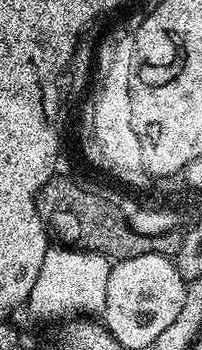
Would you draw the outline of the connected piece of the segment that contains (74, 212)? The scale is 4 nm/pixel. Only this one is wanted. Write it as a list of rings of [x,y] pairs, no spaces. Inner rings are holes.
[[[53,176],[52,179],[40,189],[36,195],[36,211],[50,227],[51,233],[56,234],[61,243],[72,248],[91,250],[93,254],[103,254],[109,260],[121,258],[133,258],[143,254],[151,254],[156,251],[172,252],[178,245],[175,233],[164,234],[157,238],[140,236],[137,233],[128,234],[124,230],[124,222],[100,202],[100,198],[92,198],[92,194],[84,194],[79,188],[78,181],[68,178]],[[56,233],[56,234],[55,234]]]

